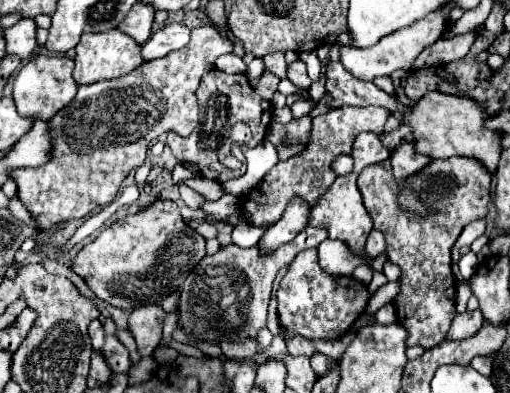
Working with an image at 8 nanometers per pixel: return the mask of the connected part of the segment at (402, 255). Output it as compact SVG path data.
M451 157L445 161L431 161L423 167L423 171L409 177L407 183L411 183L419 201L435 213L413 215L399 207L401 183L395 181L389 159L367 165L357 179L363 203L373 217L375 229L379 229L387 239L387 257L401 267L399 293L393 299L393 305L397 309L397 323L407 331L405 343L407 347L419 345L423 349L431 349L445 339L451 321L457 315L457 279L451 269L451 249L467 223L487 215L491 175L475 159Z

